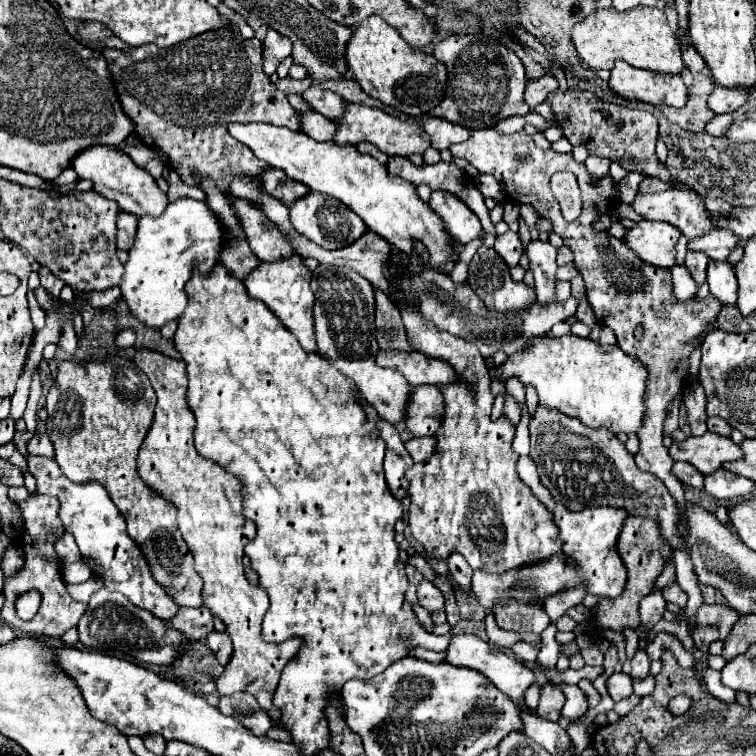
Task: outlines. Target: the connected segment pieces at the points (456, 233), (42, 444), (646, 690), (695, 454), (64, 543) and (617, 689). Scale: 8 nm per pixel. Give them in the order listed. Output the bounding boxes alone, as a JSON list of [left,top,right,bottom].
[[428,191,482,245],[28,433,54,457],[633,675,655,695],[670,433,744,475],[56,533,82,563],[608,673,632,701]]

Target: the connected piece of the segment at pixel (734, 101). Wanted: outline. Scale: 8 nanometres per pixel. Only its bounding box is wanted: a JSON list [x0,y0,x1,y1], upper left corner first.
[708,85,754,115]

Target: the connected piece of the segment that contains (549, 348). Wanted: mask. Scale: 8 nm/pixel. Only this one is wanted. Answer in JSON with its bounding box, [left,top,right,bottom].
[498,333,648,435]

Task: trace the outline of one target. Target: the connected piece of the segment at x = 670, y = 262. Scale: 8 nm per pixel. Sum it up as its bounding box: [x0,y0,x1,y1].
[624,221,680,269]

